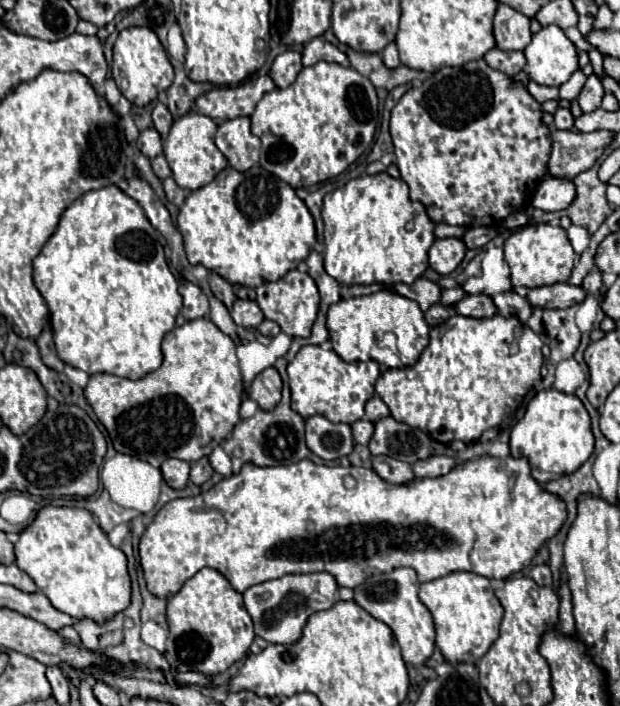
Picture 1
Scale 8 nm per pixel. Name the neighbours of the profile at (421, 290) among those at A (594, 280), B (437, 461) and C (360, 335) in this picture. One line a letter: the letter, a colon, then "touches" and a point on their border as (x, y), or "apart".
A: apart
B: apart
C: touches (408, 298)

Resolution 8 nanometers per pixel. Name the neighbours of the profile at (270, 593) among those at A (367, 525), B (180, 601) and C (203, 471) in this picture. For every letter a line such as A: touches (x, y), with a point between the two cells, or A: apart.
A: touches (294, 573)
B: touches (249, 614)
C: apart

